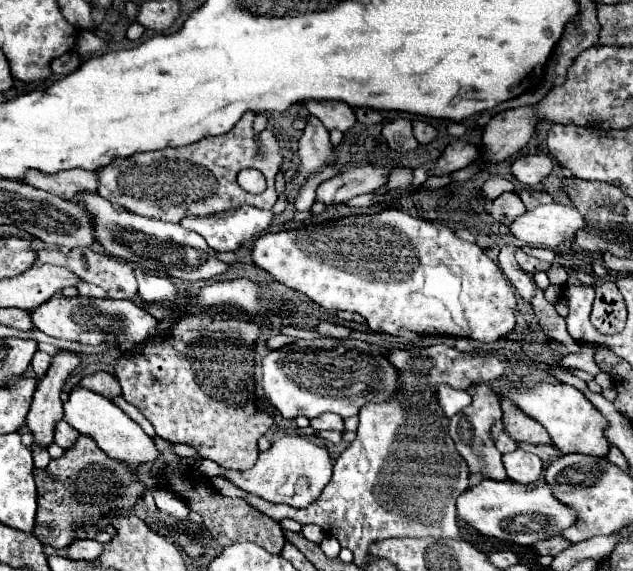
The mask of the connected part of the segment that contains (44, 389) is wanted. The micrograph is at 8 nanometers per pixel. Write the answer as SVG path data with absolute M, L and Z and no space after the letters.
M58 351L52 359L50 369L38 383L32 407L26 417L26 425L34 435L34 443L40 447L48 447L54 441L54 427L58 421L62 421L60 391L78 365L80 357L76 353Z

